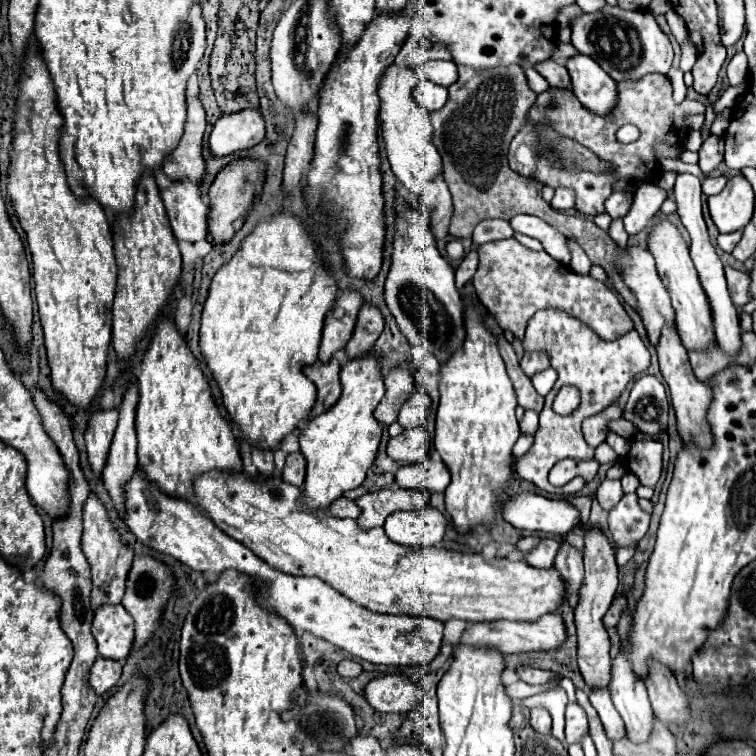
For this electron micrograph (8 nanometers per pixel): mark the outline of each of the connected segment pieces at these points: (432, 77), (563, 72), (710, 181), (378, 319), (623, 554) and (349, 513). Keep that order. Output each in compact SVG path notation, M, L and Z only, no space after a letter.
M428 60L424 64L424 72L426 78L434 84L440 84L444 88L448 88L450 84L454 84L458 80L458 68L454 62L440 62L440 60Z
M546 60L534 66L546 80L550 86L558 86L558 88L570 88L570 76L568 70L560 64L556 64L554 60Z
M708 176L704 182L702 182L702 192L706 196L712 196L712 194L718 194L726 184L726 178L724 176Z
M362 304L360 312L358 312L356 328L352 332L352 338L348 340L348 344L344 348L348 354L348 360L360 358L364 352L368 352L374 346L374 342L378 340L382 328L384 328L382 314L374 306Z
M637 544L629 547L621 547L616 550L615 558L619 568L623 567L634 556Z
M344 496L334 500L328 510L332 512L332 516L338 516L338 518L358 518L360 516L360 508L352 500L348 500Z

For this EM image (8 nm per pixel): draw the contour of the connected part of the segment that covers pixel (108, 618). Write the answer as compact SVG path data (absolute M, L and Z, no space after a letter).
M122 604L104 606L94 614L92 634L100 656L124 662L134 646L134 620Z

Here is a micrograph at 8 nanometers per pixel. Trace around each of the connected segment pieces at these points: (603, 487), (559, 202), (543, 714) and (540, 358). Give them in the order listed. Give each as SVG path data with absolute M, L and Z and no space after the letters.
M602 480L596 492L596 500L604 510L610 510L612 506L616 506L620 502L620 496L624 496L620 488L620 480Z
M558 188L550 204L552 204L554 210L566 212L566 210L570 210L574 206L574 192L572 190L566 190L566 188Z
M532 708L532 718L530 718L530 726L538 732L548 736L550 728L552 728L552 718L544 708Z
M530 352L524 354L524 358L520 360L522 370L532 378L536 372L542 372L548 368L548 356L544 352Z

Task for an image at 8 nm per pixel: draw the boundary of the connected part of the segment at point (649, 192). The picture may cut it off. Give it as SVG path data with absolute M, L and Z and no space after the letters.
M642 184L634 192L632 208L630 208L628 216L624 218L624 228L626 228L628 236L648 232L652 218L664 200L666 200L666 190L662 190L654 184Z

